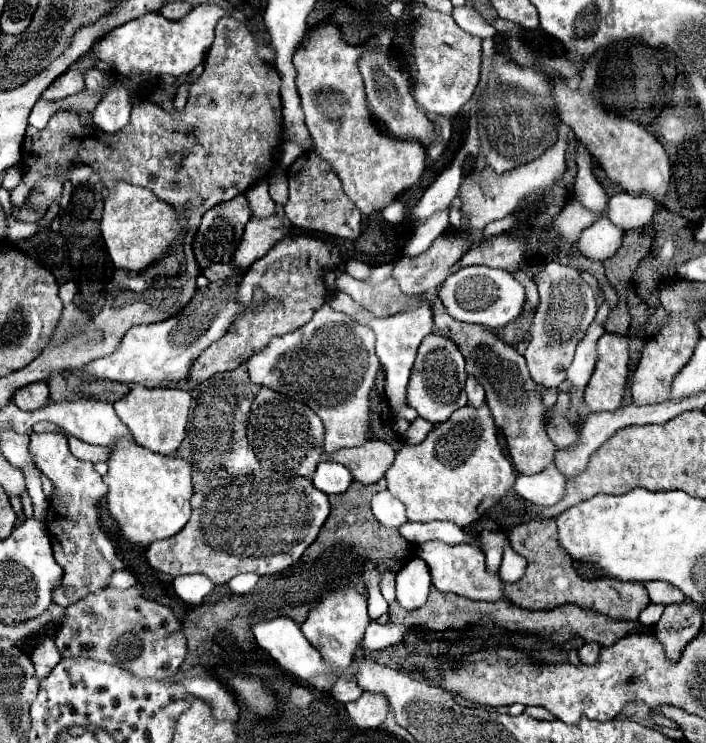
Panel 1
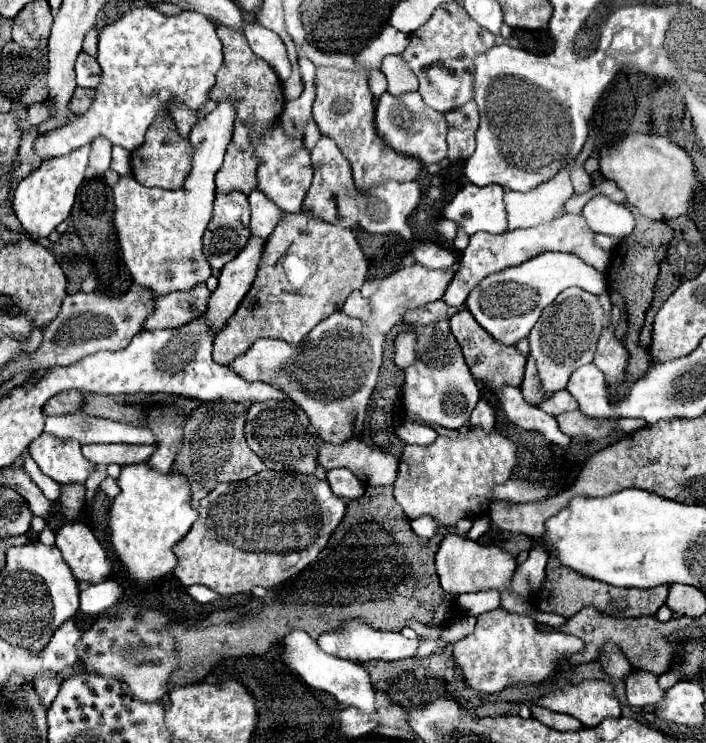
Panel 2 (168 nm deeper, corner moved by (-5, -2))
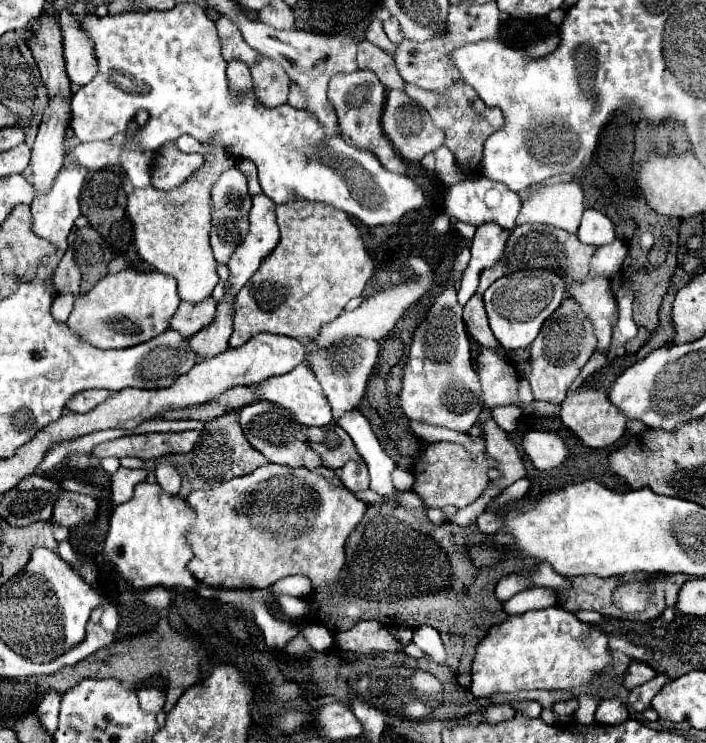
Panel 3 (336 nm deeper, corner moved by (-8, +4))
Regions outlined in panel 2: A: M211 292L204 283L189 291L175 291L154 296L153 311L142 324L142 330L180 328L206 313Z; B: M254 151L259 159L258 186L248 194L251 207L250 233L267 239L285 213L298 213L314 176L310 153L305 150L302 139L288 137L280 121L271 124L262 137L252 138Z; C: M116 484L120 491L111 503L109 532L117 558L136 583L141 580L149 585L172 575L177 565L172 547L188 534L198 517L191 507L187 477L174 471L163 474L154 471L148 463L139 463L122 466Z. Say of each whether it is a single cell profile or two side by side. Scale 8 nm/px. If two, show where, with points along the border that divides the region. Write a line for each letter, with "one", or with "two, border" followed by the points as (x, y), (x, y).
A: one
B: two, border (256, 188), (258, 187), (286, 212)
C: one

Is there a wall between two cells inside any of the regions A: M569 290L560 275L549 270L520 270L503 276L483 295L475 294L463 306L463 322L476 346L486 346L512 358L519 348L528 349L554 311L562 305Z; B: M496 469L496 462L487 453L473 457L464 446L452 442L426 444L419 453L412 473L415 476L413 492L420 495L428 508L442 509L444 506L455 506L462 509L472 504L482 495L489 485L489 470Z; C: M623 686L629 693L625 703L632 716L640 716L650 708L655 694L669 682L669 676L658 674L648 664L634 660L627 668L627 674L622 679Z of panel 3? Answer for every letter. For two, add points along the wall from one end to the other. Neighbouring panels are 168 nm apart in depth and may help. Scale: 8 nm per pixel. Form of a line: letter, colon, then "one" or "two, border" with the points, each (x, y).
A: two, border (483, 295), (482, 301), (488, 320), (488, 327), (493, 337), (505, 350), (513, 352)
B: one
C: two, border (658, 676), (633, 687), (629, 691)

